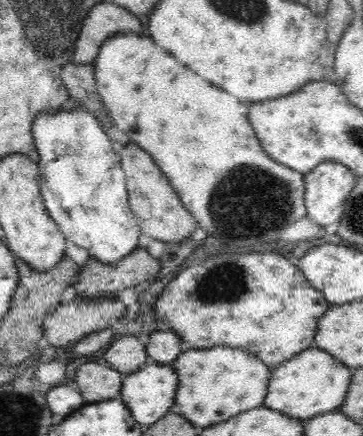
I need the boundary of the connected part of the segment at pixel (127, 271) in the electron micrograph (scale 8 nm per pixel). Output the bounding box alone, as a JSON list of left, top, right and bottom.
[73,246,161,299]

